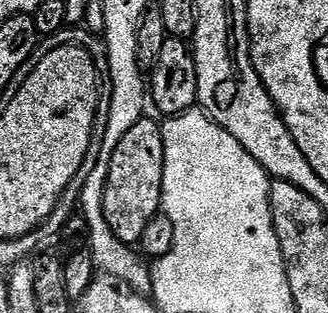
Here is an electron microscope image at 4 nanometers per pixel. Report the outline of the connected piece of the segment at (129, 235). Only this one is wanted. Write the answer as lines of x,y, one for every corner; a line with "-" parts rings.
144,117
117,141
113,161
109,161
109,177
105,181
103,212
109,229
128,245
138,244
145,225
160,214
163,205
163,174
165,173
165,141
162,126
150,117

